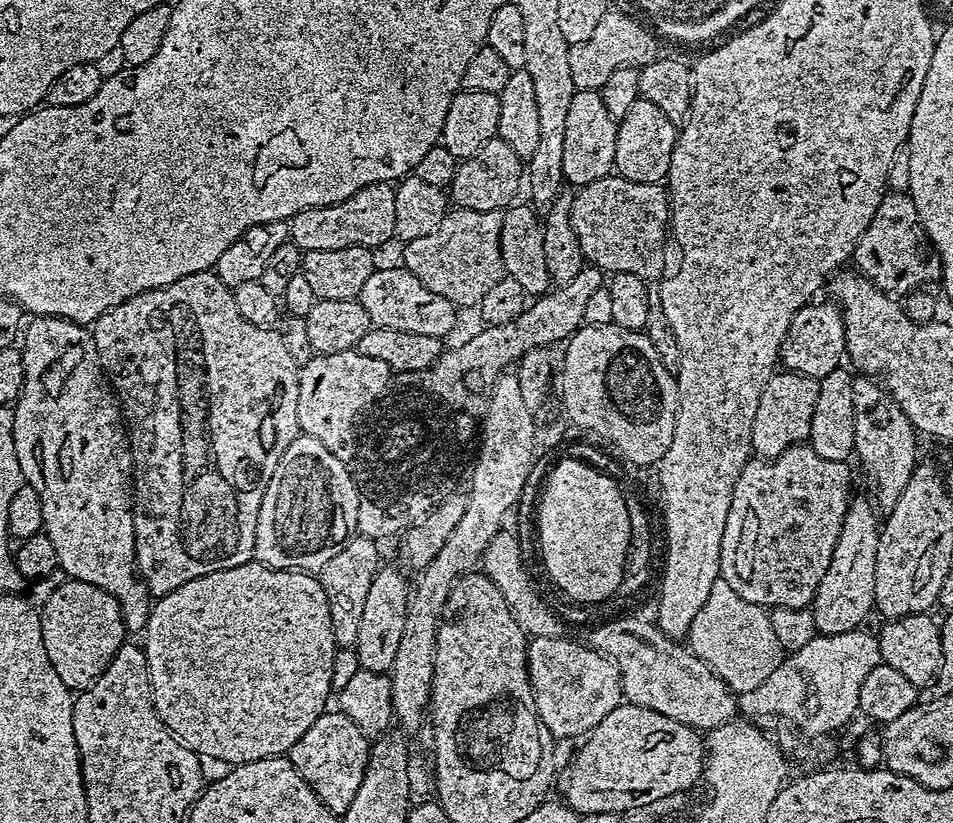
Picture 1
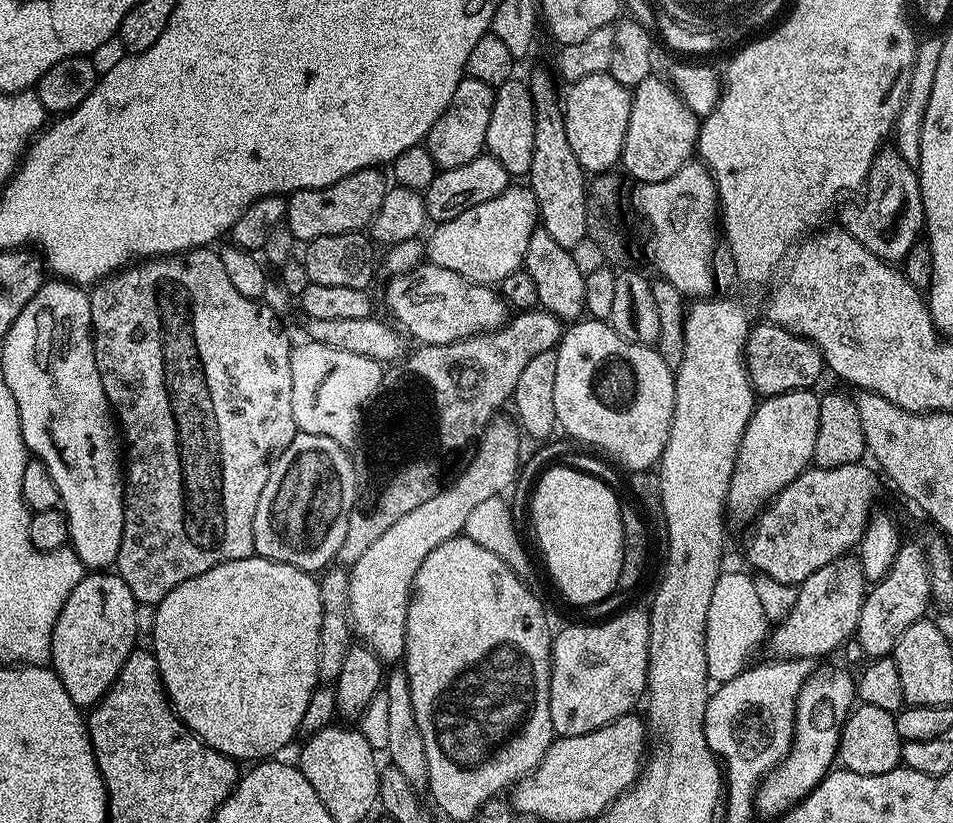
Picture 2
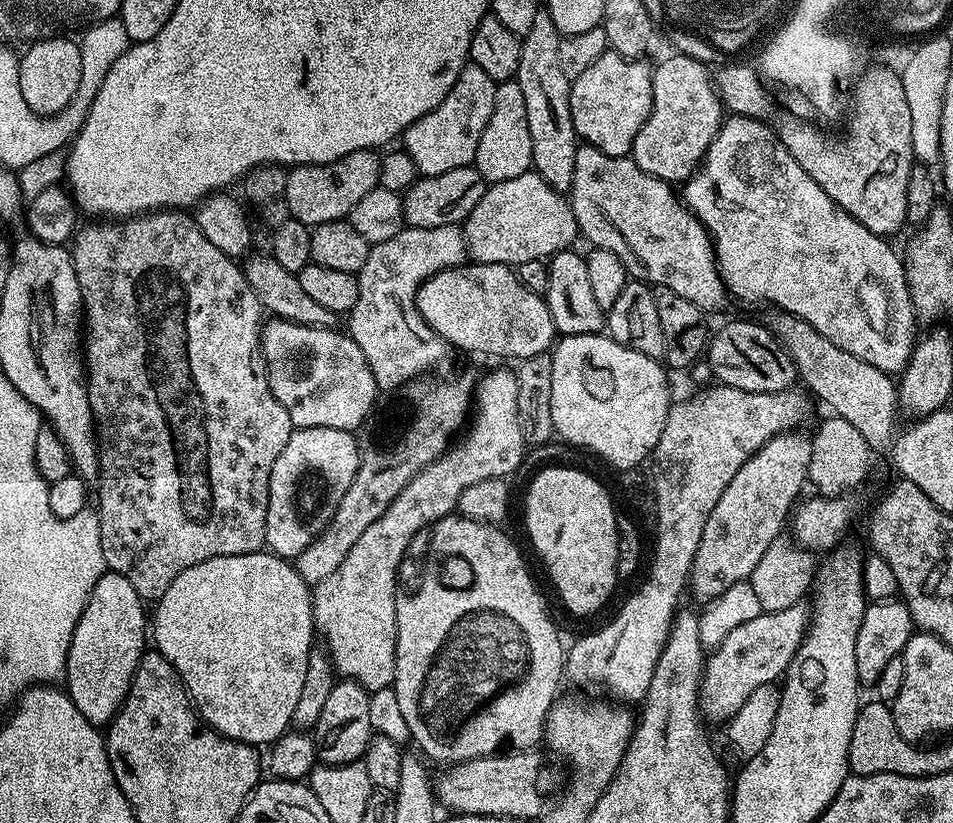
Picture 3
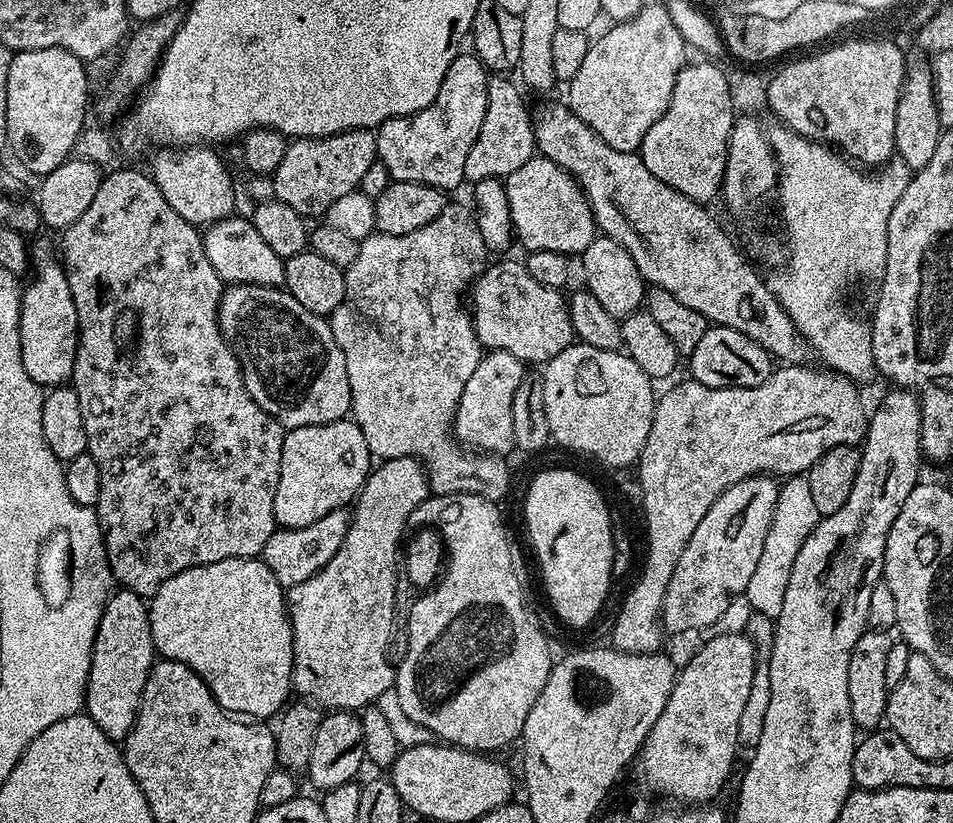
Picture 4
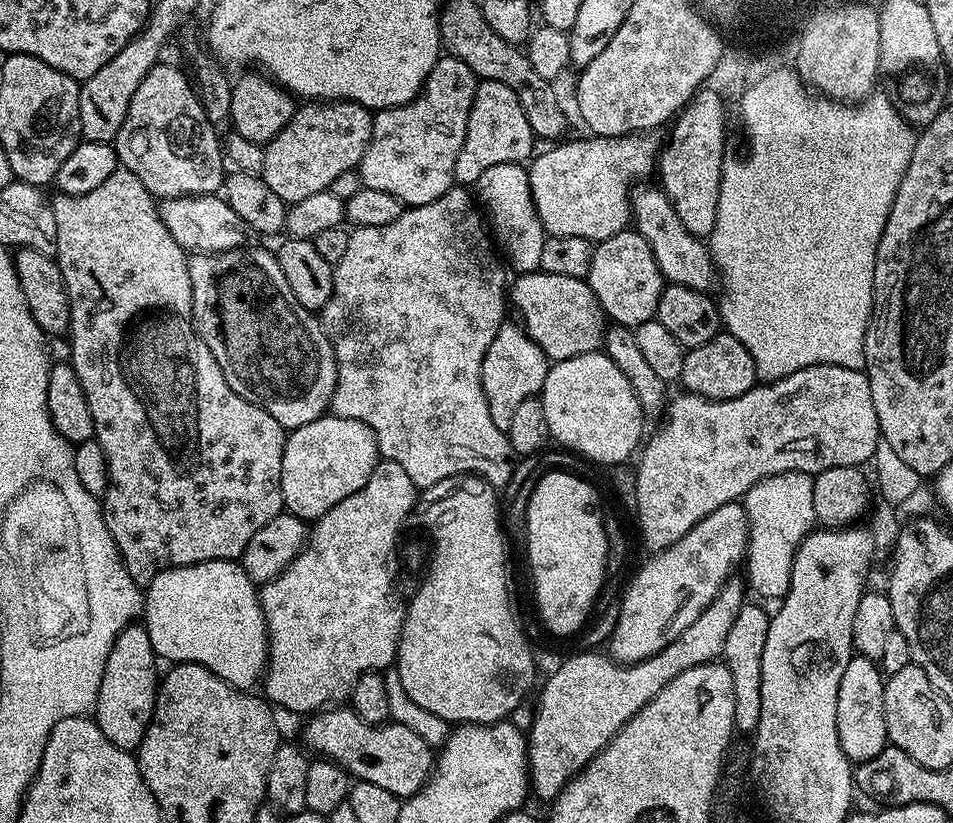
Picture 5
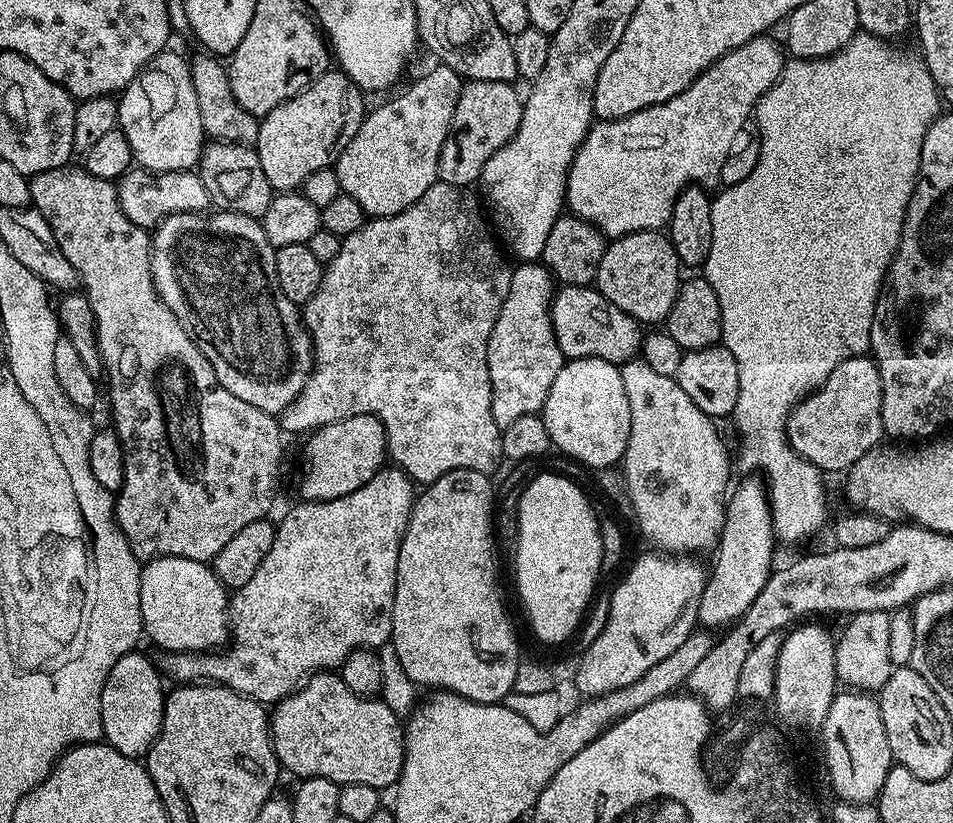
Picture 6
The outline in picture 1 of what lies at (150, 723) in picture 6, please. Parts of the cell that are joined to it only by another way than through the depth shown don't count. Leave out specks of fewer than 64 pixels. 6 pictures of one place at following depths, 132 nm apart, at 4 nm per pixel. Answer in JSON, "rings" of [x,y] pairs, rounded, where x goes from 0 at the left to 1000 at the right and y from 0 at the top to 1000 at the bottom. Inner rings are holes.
{"rings":[[[71,702],[46,729],[41,740],[44,756],[44,780],[57,809],[57,819],[65,824],[67,832],[83,843],[93,836],[115,809],[120,795],[132,780],[132,764],[128,741],[120,722],[111,722],[94,707],[82,707]]]}

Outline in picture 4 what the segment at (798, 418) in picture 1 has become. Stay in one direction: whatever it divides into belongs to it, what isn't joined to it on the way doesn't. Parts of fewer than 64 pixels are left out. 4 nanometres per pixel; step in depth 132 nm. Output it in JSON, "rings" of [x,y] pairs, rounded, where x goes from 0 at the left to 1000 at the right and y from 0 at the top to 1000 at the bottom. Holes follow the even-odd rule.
{"rings":[[[809,577],[788,578],[766,591],[745,615],[745,620],[741,620],[741,629],[728,639],[728,649],[724,649],[724,659],[720,659],[720,668],[716,668],[711,688],[707,688],[707,697],[703,697],[703,712],[699,712],[693,752],[700,767],[701,763],[705,768],[726,768],[729,763],[742,765],[749,756],[753,756],[753,750],[762,742],[766,731],[770,731],[770,727],[781,723],[783,712],[787,712],[787,701],[795,689],[800,663],[804,660],[817,594],[818,588]]]}

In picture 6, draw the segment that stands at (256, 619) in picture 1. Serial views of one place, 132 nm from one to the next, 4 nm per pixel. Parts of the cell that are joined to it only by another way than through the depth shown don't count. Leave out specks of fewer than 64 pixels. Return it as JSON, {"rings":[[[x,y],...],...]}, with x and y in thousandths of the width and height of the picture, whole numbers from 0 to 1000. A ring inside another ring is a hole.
{"rings":[[[167,676],[147,693],[150,772],[177,792],[221,792],[241,778],[240,716],[213,680]]]}

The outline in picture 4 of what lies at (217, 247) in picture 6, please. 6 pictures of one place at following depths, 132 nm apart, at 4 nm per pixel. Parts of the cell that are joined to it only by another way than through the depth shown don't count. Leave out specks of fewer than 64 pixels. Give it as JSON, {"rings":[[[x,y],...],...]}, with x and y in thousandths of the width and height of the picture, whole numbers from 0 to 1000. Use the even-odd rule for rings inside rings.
{"rings":[[[270,345],[236,349],[231,360],[227,386],[231,390],[231,405],[248,429],[262,484],[267,484],[267,488],[271,488],[271,493],[275,493],[275,498],[279,498],[279,503],[286,505],[299,521],[345,515],[362,509],[368,502],[369,485],[367,459],[363,459],[363,435],[355,416],[350,416],[347,392],[339,384],[325,382],[325,377],[316,372],[297,349],[280,350]]]}

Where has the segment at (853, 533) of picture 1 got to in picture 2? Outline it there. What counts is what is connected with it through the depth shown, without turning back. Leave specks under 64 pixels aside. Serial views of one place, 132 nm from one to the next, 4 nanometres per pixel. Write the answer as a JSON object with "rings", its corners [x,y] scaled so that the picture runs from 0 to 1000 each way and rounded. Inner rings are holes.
{"rings":[[[887,673],[875,683],[854,693],[850,702],[838,711],[833,741],[809,764],[809,796],[820,802],[844,802],[869,797],[897,774],[900,751],[909,723],[909,706],[905,688],[897,674]]]}

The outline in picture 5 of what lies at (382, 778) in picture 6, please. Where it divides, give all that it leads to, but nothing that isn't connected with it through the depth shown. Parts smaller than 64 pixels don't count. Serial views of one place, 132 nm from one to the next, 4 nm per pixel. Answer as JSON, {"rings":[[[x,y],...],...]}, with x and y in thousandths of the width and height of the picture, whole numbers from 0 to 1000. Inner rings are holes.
{"rings":[[[365,858],[337,863],[324,869],[322,875],[318,903],[328,915],[332,913],[333,920],[343,921],[360,931],[366,944],[392,950],[392,955],[402,955],[409,960],[409,965],[427,970],[434,966],[453,942],[454,905],[443,902],[443,897],[439,897],[439,892],[434,892],[434,887],[427,882],[414,877],[385,880]]]}

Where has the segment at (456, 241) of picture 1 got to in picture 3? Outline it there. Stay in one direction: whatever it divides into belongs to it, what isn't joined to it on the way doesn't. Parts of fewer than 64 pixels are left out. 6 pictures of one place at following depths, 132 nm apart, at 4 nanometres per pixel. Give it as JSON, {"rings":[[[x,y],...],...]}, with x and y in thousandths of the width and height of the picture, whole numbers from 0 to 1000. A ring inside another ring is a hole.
{"rings":[[[560,207],[544,211],[544,216],[531,216],[531,221],[512,224],[497,255],[485,270],[487,300],[492,317],[501,321],[532,321],[540,323],[548,318],[574,317],[588,306],[595,306],[607,292],[604,266],[600,249],[589,235],[579,230]]]}

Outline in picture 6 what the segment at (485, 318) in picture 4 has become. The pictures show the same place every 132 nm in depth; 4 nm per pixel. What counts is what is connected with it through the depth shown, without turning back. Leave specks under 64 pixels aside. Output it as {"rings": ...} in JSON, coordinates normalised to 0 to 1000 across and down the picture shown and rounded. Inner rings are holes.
{"rings":[[[594,345],[584,349],[579,362],[579,395],[581,411],[596,437],[610,437],[622,433],[650,445],[659,437],[668,436],[674,412],[673,394],[661,386],[661,382],[648,377],[648,372],[641,369],[632,356],[625,354],[624,349],[612,345]]]}

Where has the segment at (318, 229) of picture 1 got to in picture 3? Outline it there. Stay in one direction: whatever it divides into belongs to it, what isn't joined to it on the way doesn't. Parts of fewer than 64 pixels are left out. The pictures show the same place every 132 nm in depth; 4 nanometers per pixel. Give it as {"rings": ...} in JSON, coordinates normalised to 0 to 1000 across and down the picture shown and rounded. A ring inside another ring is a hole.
{"rings":[[[376,182],[345,199],[316,199],[307,203],[300,216],[297,242],[304,250],[307,267],[331,275],[368,264],[371,250],[397,227],[399,190],[390,182]]]}

